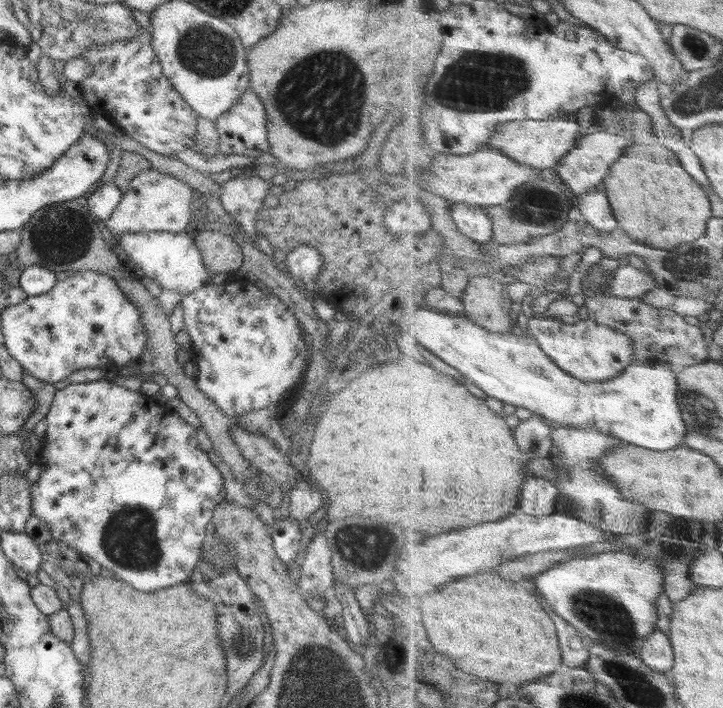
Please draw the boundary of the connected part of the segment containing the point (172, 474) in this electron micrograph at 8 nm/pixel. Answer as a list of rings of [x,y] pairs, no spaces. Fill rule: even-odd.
[[[104,378],[84,383],[70,383],[65,388],[56,390],[46,418],[48,426],[42,445],[40,475],[38,480],[30,483],[30,492],[32,514],[46,522],[52,539],[90,556],[100,563],[103,569],[114,573],[114,578],[127,583],[136,591],[152,592],[188,582],[192,572],[201,561],[202,545],[208,538],[206,525],[213,518],[212,512],[220,502],[225,500],[226,496],[223,475],[210,461],[207,452],[198,447],[197,429],[172,411],[170,406],[159,404],[154,396],[143,395],[141,392],[118,386],[113,381],[106,381]]]

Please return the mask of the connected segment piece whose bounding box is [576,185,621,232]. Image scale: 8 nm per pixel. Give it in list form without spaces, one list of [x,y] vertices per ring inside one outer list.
[[[604,185],[582,197],[576,206],[598,230],[612,232],[621,228]]]

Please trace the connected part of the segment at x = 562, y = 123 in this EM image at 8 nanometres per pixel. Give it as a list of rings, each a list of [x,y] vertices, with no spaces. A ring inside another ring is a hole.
[[[566,115],[552,120],[521,120],[499,125],[499,134],[493,137],[488,147],[500,149],[512,159],[540,169],[557,168],[564,157],[578,148],[586,132],[576,116]]]

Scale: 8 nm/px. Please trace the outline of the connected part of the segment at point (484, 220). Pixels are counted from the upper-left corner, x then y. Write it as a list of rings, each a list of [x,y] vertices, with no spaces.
[[[462,203],[452,209],[452,214],[459,229],[476,242],[485,244],[495,238],[493,220],[486,210]]]

